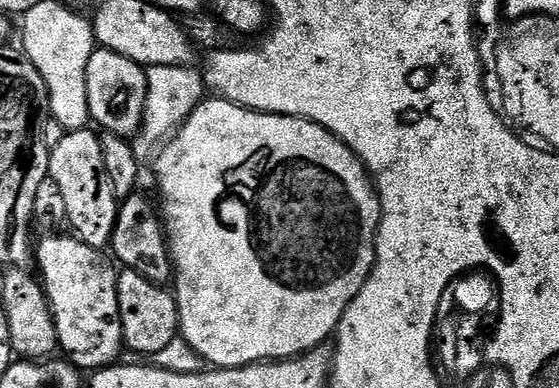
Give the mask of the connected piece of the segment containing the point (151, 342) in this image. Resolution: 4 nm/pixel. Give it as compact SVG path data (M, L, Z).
M125 269L118 274L119 317L121 318L121 337L126 348L137 355L151 357L170 344L179 335L177 300L172 290L162 284L153 283L139 273Z

